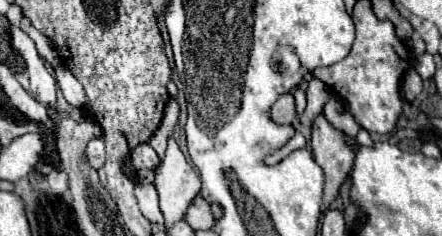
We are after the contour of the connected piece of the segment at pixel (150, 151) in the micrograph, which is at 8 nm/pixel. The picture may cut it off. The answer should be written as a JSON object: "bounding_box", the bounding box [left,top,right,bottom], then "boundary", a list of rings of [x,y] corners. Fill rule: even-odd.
{"bounding_box":[131,142,159,170],"boundary":[[[148,142],[138,145],[131,152],[131,165],[136,170],[154,170],[159,163],[155,150]]]}

